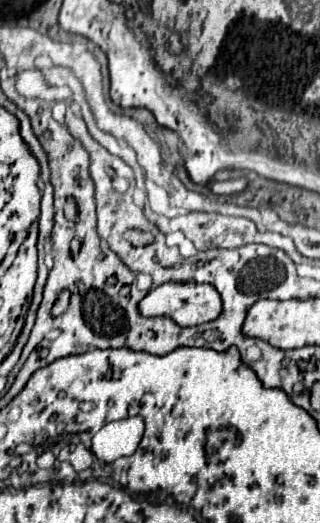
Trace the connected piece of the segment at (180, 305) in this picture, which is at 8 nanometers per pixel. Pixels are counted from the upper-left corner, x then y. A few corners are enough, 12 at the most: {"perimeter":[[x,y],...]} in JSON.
{"perimeter":[[164,283],[140,301],[146,317],[166,315],[178,325],[220,317],[212,285]]}

